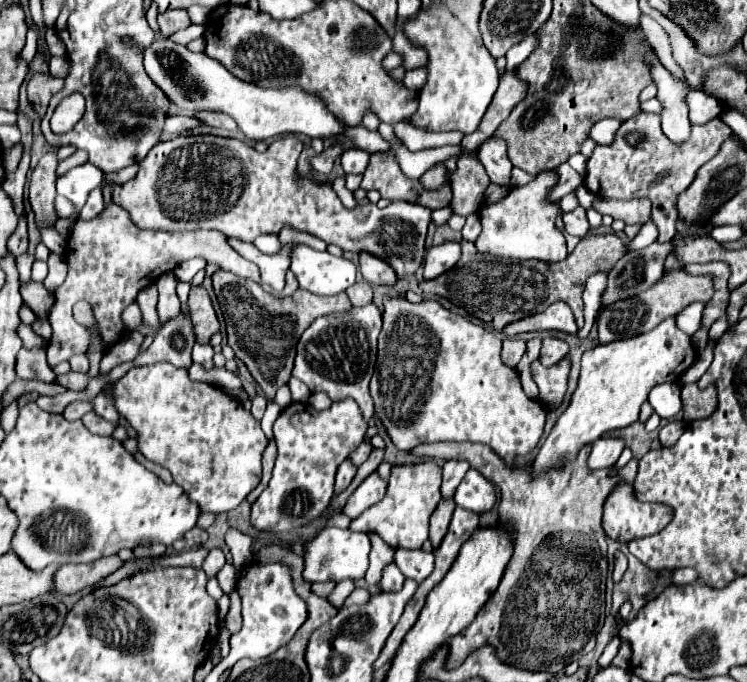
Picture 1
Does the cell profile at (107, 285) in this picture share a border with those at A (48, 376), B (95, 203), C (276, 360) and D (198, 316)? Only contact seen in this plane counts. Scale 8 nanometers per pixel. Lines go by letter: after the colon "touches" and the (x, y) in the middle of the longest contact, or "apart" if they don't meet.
A: touches (46, 359)
B: touches (91, 217)
C: touches (242, 276)
D: apart

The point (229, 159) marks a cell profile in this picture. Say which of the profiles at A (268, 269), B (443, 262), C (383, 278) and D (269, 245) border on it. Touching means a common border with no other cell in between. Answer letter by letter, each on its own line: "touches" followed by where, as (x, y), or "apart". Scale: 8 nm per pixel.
A: touches (240, 239)
B: touches (422, 262)
C: touches (381, 258)
D: touches (263, 234)

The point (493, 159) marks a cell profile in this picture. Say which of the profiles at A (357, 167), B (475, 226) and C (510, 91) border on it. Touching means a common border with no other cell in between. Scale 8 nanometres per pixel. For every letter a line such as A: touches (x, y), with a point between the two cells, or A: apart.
A: apart
B: apart
C: touches (483, 142)

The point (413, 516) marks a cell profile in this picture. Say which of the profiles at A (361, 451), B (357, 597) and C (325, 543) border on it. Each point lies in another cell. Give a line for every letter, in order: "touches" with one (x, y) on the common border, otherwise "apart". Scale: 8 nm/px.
A: apart
B: apart
C: touches (357, 531)

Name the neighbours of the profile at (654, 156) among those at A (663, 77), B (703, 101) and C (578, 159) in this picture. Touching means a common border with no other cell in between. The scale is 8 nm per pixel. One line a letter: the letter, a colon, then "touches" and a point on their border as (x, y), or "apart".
A: touches (669, 137)
B: touches (704, 122)
C: touches (587, 168)

